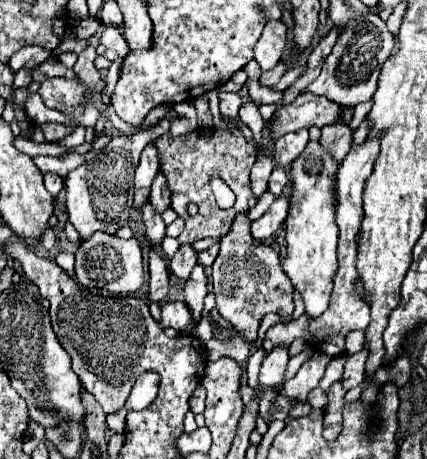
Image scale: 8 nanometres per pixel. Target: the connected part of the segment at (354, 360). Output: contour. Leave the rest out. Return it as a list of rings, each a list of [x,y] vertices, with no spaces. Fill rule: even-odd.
[[[367,343],[363,345],[363,349],[361,349],[359,353],[347,355],[345,373],[343,373],[343,385],[345,385],[345,389],[351,389],[351,387],[363,383],[363,379],[365,379],[365,361],[367,361],[367,355],[369,355]]]

